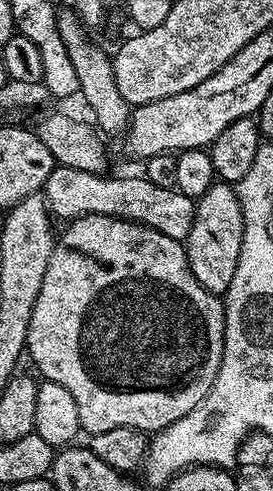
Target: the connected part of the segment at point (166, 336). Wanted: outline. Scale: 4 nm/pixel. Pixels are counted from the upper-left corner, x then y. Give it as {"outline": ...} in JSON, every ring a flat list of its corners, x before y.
{"outline":[[85,215,81,219,72,220,66,227,69,228,62,235,60,232,56,240,51,261,47,261,47,273,43,273,43,285,39,285,39,297,35,297,35,309,31,309,31,321,25,342,28,358,33,358,38,371,36,374,42,380,63,385,63,389,67,389,67,393,75,397,82,432,94,436,107,433,107,429,124,427,142,433,162,431,167,425,179,421,179,417,187,417,187,413,191,413,191,409,195,409,195,405,199,405,199,401,207,397,219,373,225,344,225,304,218,296,203,289,199,281,195,281,180,239,163,237,163,233,144,227,142,223,132,223,129,219,116,219,110,215]]}

